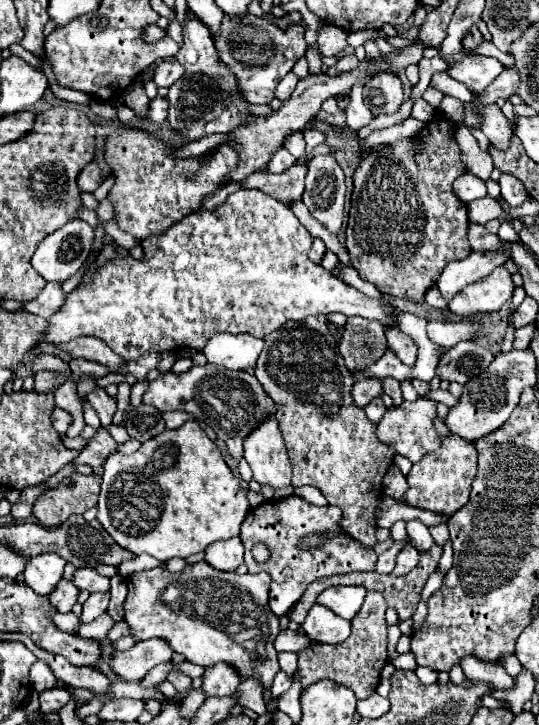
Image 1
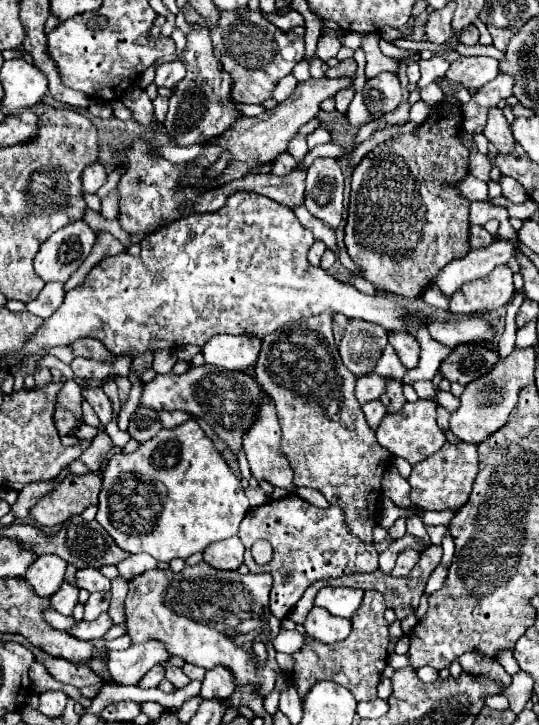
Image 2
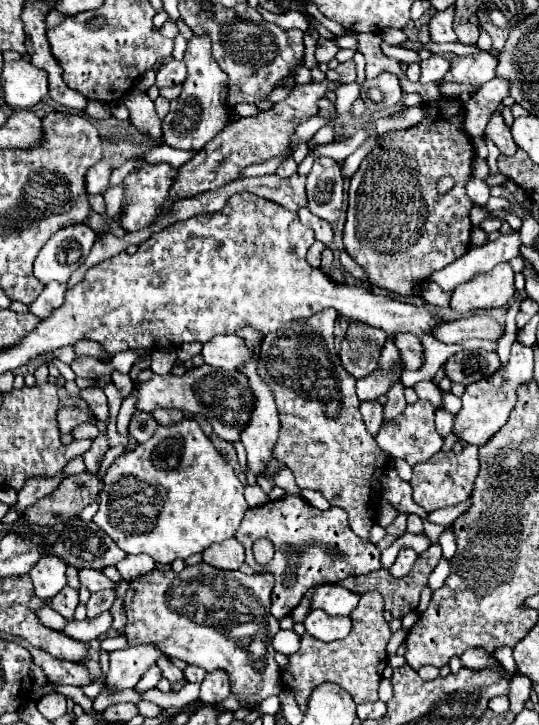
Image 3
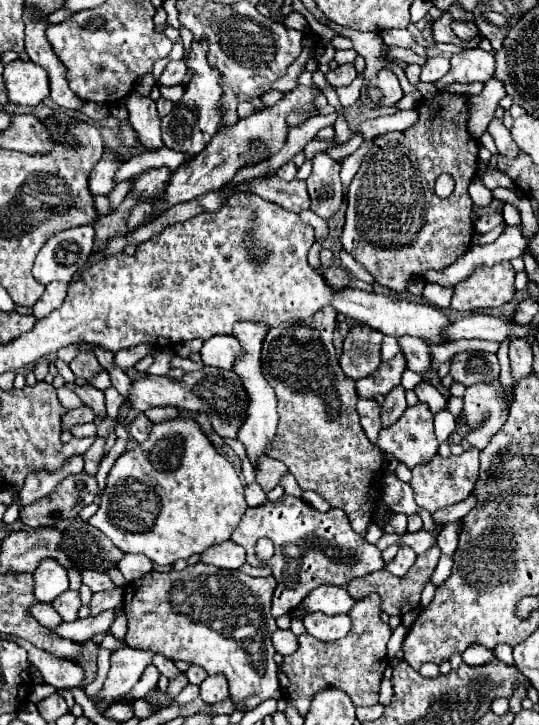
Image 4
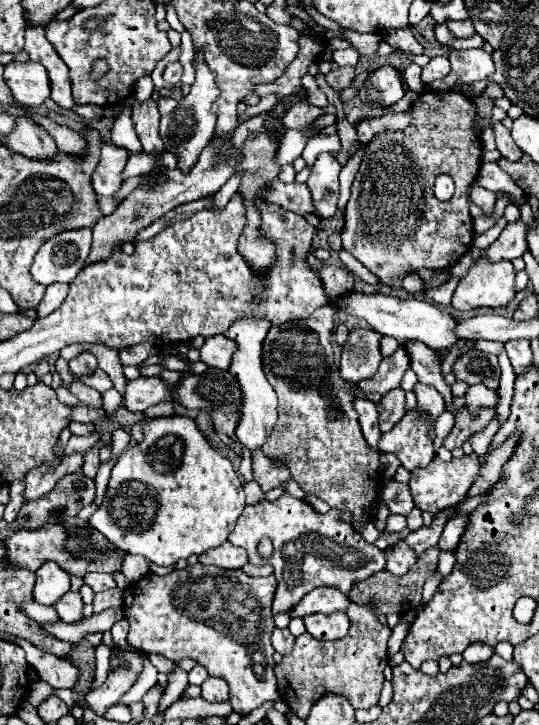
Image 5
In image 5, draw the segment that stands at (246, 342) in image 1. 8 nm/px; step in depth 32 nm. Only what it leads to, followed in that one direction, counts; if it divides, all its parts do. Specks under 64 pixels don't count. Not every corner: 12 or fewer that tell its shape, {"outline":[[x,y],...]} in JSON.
{"outline":[[210,336],[200,348],[200,360],[228,370],[236,342]]}

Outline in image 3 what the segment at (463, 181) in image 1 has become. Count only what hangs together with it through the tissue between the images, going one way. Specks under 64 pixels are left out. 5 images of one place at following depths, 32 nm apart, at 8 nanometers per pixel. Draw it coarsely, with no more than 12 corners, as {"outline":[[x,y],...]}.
{"outline":[[470,178],[466,194],[476,204],[486,204],[490,198],[488,184]]}

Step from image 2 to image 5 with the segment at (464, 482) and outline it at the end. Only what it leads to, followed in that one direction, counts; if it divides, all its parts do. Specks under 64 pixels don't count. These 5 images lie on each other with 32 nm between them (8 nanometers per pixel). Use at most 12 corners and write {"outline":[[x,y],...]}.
{"outline":[[476,452],[416,468],[416,506],[436,514],[462,502],[480,472]]}

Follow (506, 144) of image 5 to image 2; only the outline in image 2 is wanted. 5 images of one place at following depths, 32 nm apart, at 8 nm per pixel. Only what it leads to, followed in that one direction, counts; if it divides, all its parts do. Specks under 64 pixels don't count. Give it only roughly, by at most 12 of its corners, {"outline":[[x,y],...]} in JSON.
{"outline":[[498,106],[488,110],[484,136],[502,154],[514,136]]}

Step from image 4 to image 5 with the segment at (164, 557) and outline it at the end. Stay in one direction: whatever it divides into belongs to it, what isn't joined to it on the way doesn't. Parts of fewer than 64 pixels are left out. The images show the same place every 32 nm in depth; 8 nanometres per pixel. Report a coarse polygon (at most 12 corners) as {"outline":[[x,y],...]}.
{"outline":[[186,416],[148,420],[90,526],[160,566],[226,542],[242,482]]}

